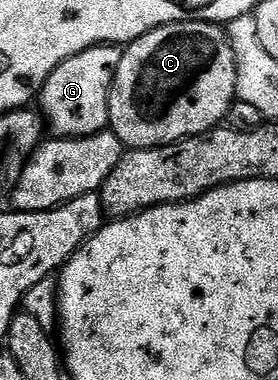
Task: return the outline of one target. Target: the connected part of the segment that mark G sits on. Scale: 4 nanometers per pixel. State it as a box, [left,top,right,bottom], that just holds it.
[38,45,124,138]

